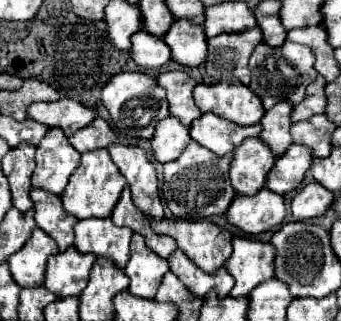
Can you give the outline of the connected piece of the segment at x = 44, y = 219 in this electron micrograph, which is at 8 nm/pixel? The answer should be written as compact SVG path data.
M31 188L31 200L35 202L37 226L57 242L59 252L73 246L73 226L77 220L73 220L73 216L61 208L61 198L45 192L43 188Z

